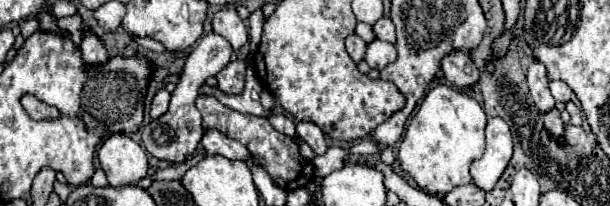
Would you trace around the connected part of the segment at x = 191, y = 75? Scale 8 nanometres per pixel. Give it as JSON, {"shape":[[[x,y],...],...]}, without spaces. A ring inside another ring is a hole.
{"shape":[[[212,32],[212,34],[206,34],[204,38],[200,38],[198,46],[186,58],[180,84],[176,86],[176,90],[172,94],[172,100],[170,100],[170,110],[164,116],[160,116],[158,120],[152,120],[150,126],[144,128],[144,132],[142,132],[142,146],[154,158],[166,160],[166,162],[172,162],[172,164],[182,164],[194,154],[194,150],[196,150],[196,146],[198,146],[198,142],[202,140],[202,134],[204,134],[202,118],[200,118],[200,112],[194,106],[194,100],[200,94],[200,86],[206,82],[206,78],[216,76],[230,62],[230,56],[232,56],[232,46],[220,34]]]}

